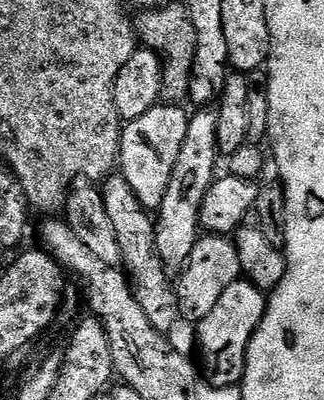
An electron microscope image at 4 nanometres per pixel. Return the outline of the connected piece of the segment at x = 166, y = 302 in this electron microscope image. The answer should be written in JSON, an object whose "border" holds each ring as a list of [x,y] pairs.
{"border":[[[112,176],[105,181],[101,196],[105,202],[108,218],[122,245],[123,267],[135,290],[134,297],[148,314],[148,320],[160,335],[169,335],[170,330],[179,322],[177,295],[168,286],[169,271],[160,255],[155,253],[152,241],[154,220],[142,210],[144,204],[136,197],[134,189],[124,177]]]}

